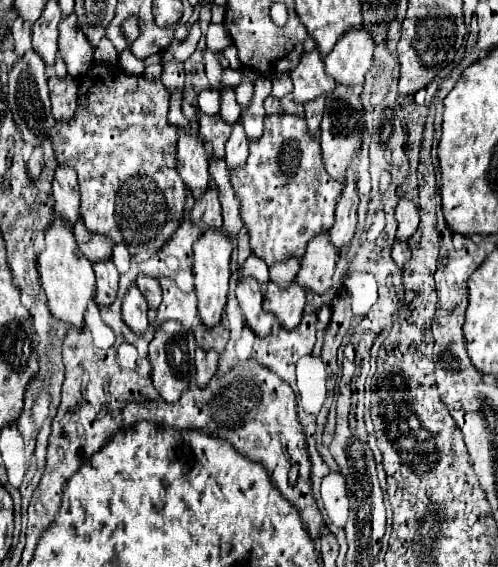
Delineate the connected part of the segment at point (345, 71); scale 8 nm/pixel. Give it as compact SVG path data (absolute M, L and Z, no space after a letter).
M351 30L323 58L325 72L343 86L361 86L371 68L373 38L365 30Z

